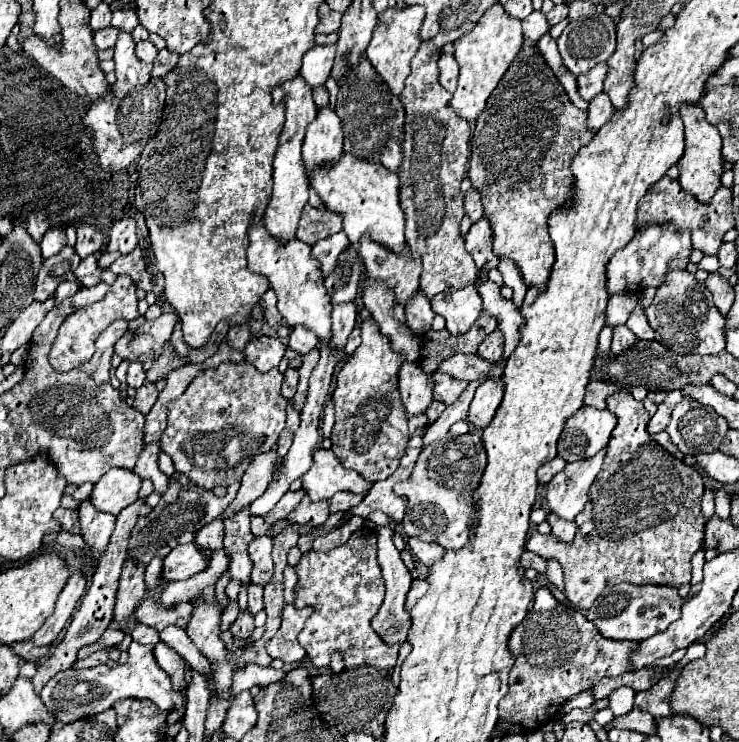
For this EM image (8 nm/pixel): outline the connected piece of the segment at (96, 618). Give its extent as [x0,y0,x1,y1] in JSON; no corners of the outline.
[32,498,144,694]

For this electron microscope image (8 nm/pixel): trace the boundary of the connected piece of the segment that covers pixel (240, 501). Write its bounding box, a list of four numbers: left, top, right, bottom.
[220,450,278,518]

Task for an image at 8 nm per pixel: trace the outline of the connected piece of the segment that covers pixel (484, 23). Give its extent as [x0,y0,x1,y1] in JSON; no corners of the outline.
[450,2,522,122]

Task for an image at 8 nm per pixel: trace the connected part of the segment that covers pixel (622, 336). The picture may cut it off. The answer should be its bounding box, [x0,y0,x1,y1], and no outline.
[612,326,638,356]

